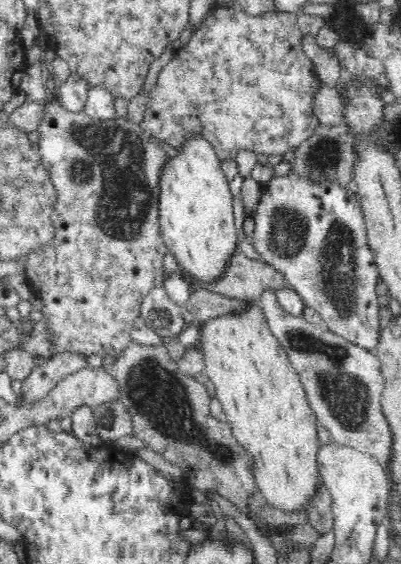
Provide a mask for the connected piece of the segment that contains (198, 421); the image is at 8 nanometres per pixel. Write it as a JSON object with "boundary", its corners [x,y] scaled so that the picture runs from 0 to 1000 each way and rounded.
{"boundary":[[[327,605],[317,619],[289,633],[287,644],[269,649],[274,661],[289,672],[297,684],[297,713],[314,722],[329,743],[332,773],[357,782],[387,803],[397,803],[411,817],[441,824],[456,839],[461,851],[471,855],[476,867],[484,863],[529,863],[526,867],[496,867],[541,878],[561,890],[571,890],[596,911],[606,915],[636,913],[636,927],[661,945],[661,952],[706,949],[721,934],[761,931],[771,927],[763,902],[708,906],[668,892],[646,867],[633,833],[638,832],[636,810],[611,798],[611,793],[584,775],[574,750],[559,741],[536,743],[526,736],[521,697],[516,686],[496,679],[489,670],[469,667],[451,658],[444,644],[431,640],[411,613],[342,612]]]}

